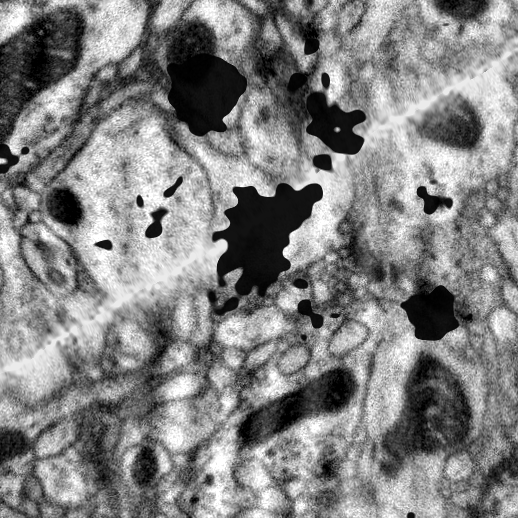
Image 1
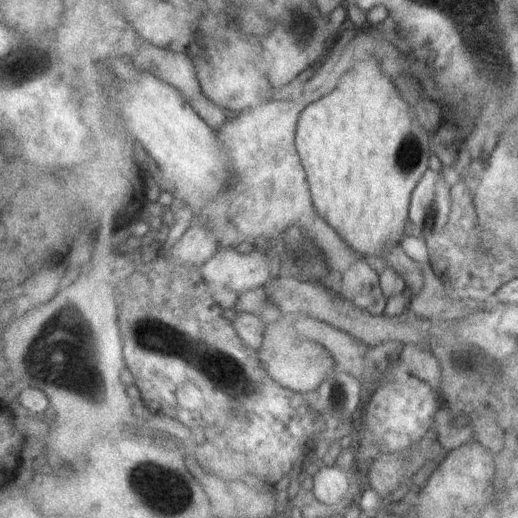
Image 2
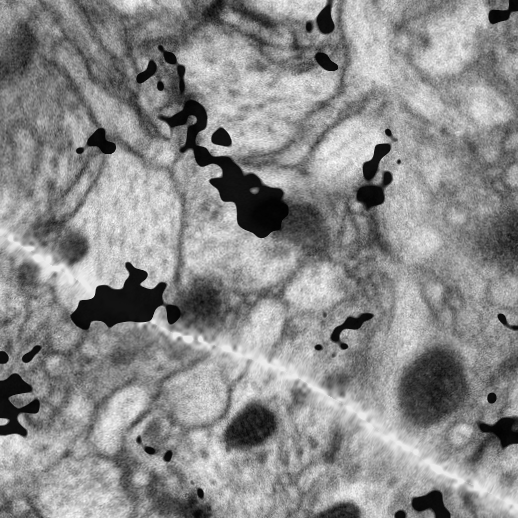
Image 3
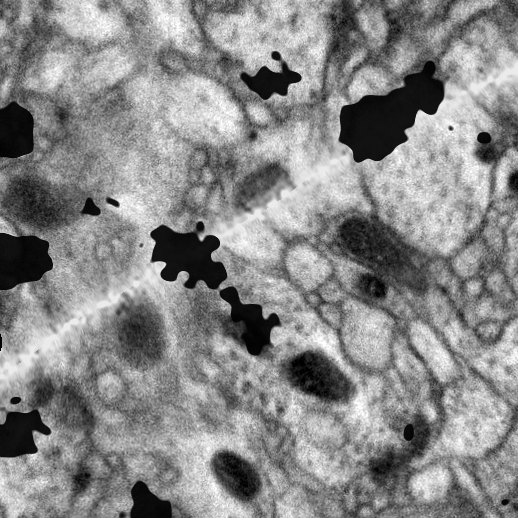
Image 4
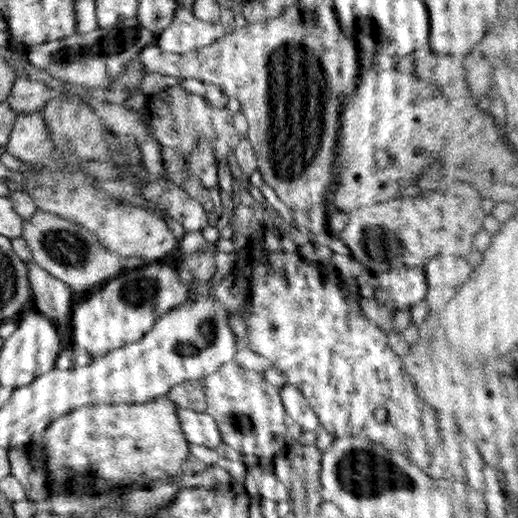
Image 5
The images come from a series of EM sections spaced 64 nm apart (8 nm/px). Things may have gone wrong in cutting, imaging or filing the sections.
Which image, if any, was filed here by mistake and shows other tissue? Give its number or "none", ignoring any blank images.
5

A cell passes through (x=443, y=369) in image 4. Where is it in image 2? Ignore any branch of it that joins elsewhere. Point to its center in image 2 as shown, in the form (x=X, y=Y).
(x=351, y=356)

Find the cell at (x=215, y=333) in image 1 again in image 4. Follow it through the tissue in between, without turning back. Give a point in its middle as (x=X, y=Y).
(x=308, y=268)

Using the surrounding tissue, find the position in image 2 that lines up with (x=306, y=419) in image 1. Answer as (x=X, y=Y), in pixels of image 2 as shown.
(x=171, y=358)

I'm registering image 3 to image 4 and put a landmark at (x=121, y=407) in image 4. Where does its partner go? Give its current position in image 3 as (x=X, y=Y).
(x=447, y=454)

